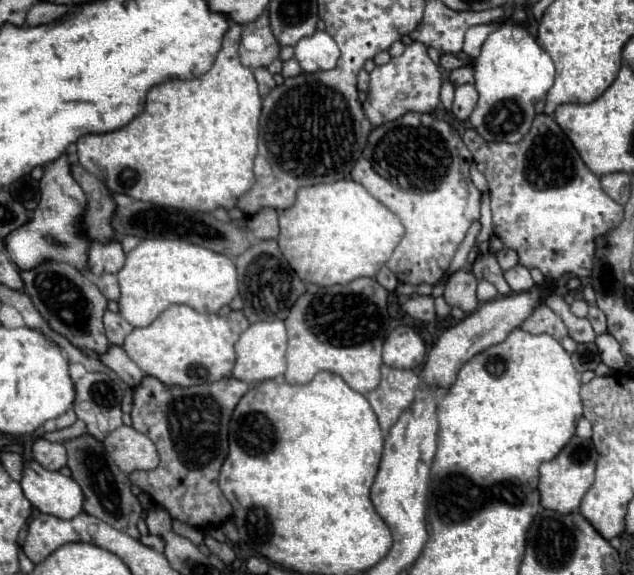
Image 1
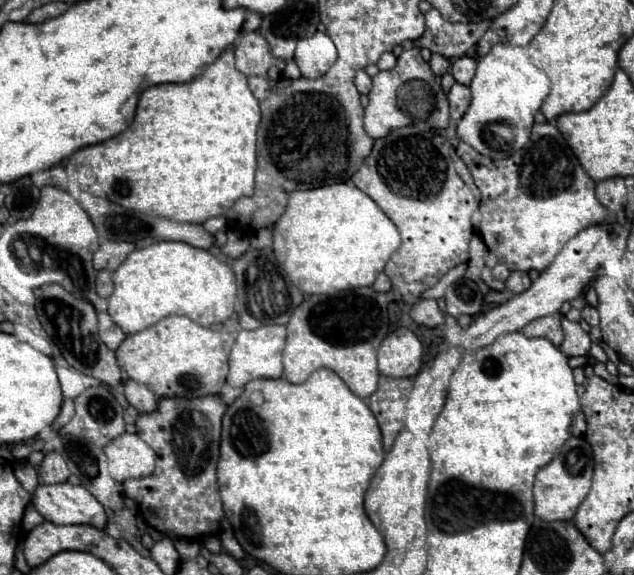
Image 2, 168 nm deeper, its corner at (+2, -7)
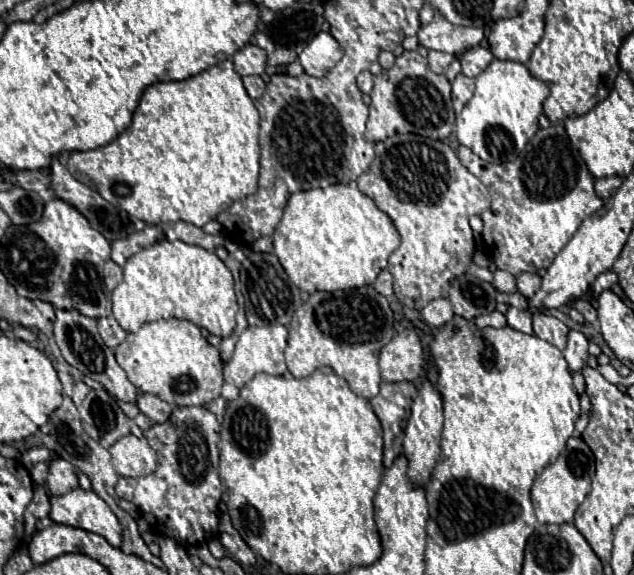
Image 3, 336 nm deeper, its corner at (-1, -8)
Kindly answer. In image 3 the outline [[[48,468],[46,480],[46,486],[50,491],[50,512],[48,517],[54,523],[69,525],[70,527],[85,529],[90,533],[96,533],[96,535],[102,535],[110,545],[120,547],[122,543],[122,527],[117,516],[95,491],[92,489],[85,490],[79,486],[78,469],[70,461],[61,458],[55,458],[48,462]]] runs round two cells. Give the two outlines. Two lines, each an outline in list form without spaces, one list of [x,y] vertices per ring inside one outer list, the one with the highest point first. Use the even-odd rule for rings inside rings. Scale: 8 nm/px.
[[[55,458],[48,462],[46,486],[52,495],[64,495],[79,487],[78,469],[65,459]]]
[[[76,487],[64,495],[49,496],[48,517],[54,523],[77,527],[102,535],[110,545],[120,547],[122,527],[110,507],[93,491]]]

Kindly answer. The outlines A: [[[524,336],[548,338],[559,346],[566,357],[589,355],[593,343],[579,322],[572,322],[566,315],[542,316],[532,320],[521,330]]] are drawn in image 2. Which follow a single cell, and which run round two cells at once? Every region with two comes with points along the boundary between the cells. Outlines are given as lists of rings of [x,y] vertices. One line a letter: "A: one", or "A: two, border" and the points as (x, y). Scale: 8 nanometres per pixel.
A: two, border (560, 316), (563, 339), (559, 347)

